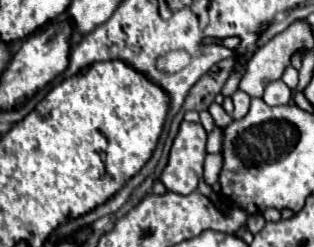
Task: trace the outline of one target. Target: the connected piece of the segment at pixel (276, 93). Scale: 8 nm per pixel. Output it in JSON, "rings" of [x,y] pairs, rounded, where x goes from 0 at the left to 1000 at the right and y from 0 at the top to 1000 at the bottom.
{"rings":[[[898,328],[850,340],[834,401],[860,429],[914,421],[930,401],[930,368]]]}

